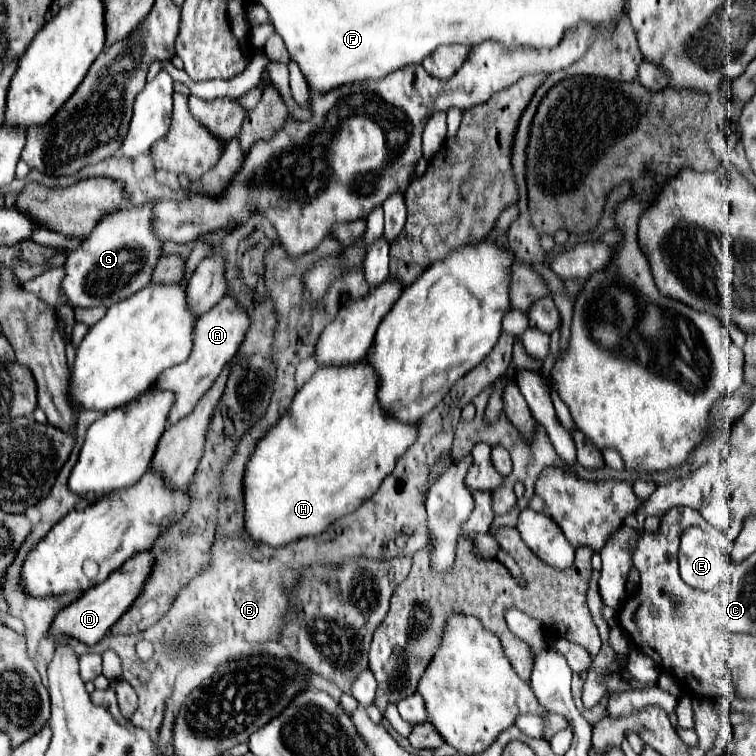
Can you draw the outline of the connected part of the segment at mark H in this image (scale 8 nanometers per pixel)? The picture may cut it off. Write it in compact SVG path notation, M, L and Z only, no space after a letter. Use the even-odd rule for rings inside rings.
M366 359L352 363L352 365L340 365L340 367L320 367L306 383L304 387L296 393L290 409L282 415L282 419L278 421L278 425L274 425L266 437L258 443L256 453L252 455L252 459L246 465L246 475L244 475L244 501L246 501L246 531L248 535L252 535L258 541L270 543L272 547L280 547L280 543L288 543L294 539L302 539L302 537L310 537L310 535L320 535L322 531L326 531L326 527L330 523L334 523L336 519L352 513L354 509L358 509L366 499L370 499L380 483L394 471L396 461L408 451L408 447L416 441L418 435L418 427L416 423L402 423L396 417L390 417L378 401L378 375L374 373L374 367L370 363L366 363Z

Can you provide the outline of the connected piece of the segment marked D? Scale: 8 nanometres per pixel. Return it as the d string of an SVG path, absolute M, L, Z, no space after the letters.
M148 551L128 559L118 571L114 571L114 575L110 575L110 579L106 579L106 583L100 583L98 587L88 589L78 601L70 603L68 607L64 607L58 613L54 623L52 623L50 637L64 633L64 635L76 637L78 641L82 641L86 645L96 645L110 631L110 627L134 605L134 601L138 599L138 595L144 589L144 583L152 575L154 561L156 561L154 553L148 555Z

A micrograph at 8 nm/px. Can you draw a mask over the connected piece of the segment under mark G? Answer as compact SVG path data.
M144 203L140 207L130 205L122 211L106 215L90 237L68 255L62 289L72 307L110 307L152 281L152 271L160 261L164 247L164 241L154 231L152 207L152 203Z

